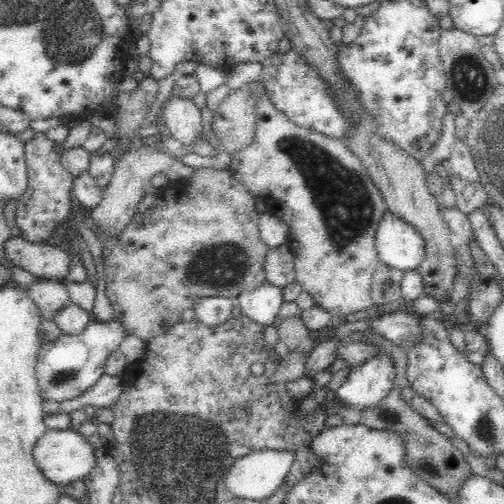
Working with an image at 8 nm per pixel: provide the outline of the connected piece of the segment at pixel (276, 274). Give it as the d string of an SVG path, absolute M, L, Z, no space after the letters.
M289 243L268 251L264 263L265 277L274 286L286 286L295 281L295 258Z

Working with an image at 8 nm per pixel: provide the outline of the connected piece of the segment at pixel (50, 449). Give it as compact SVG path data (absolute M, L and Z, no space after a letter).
M48 429L48 432L36 442L33 457L41 473L60 488L78 479L82 480L96 466L96 455L88 440L82 434L71 429Z

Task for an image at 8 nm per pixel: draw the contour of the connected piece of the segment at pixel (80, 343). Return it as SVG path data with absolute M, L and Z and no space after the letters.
M93 320L82 334L61 334L56 340L42 344L38 354L36 377L43 400L64 402L80 396L85 389L98 382L105 374L104 366L110 354L120 348L128 331L119 321L108 322Z

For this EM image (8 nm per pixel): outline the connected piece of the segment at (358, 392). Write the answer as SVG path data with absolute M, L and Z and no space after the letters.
M383 352L376 358L352 367L344 382L337 388L336 398L346 405L352 405L362 412L364 409L375 407L393 389L393 379L397 365Z

